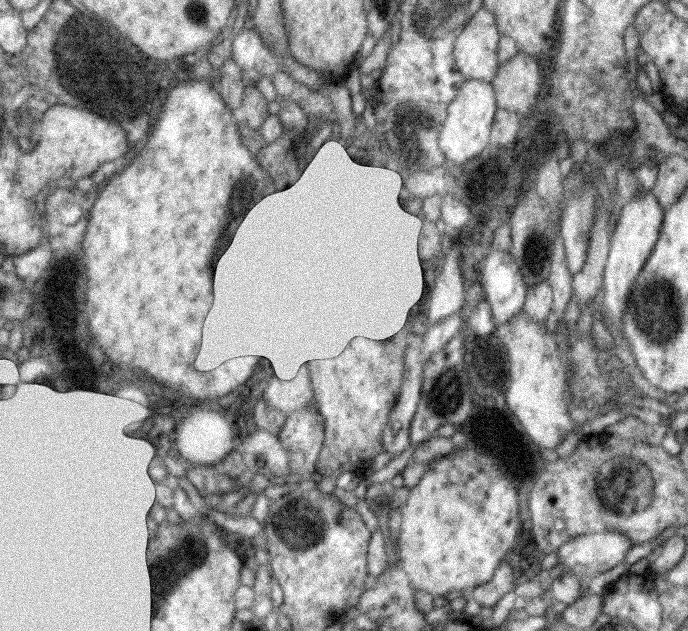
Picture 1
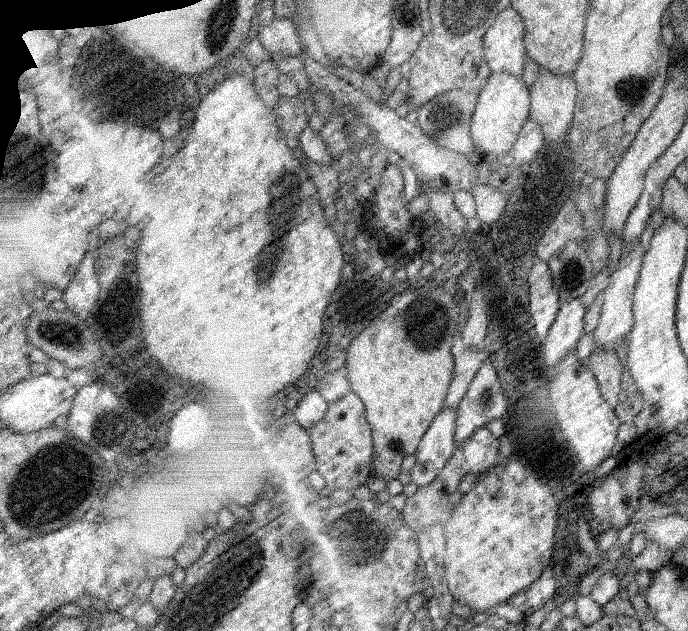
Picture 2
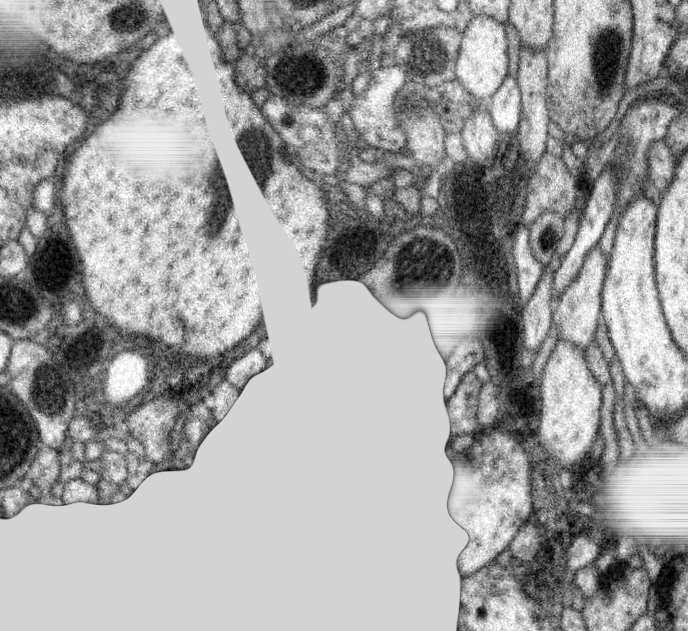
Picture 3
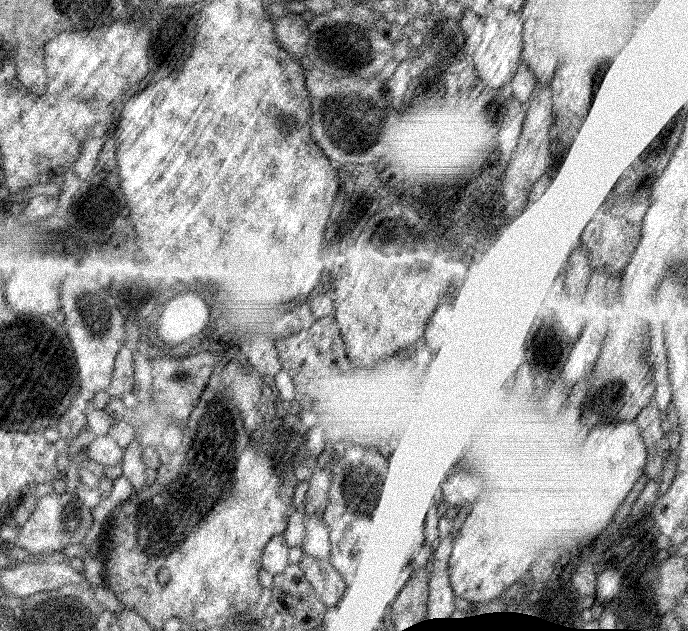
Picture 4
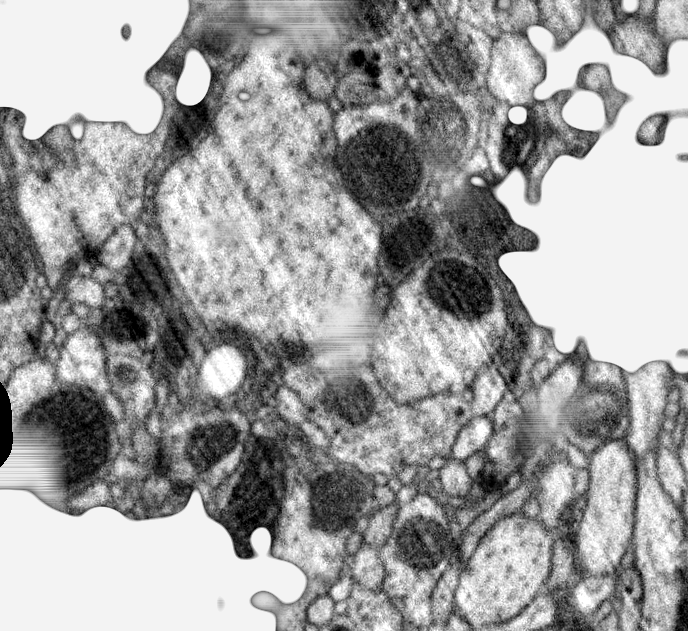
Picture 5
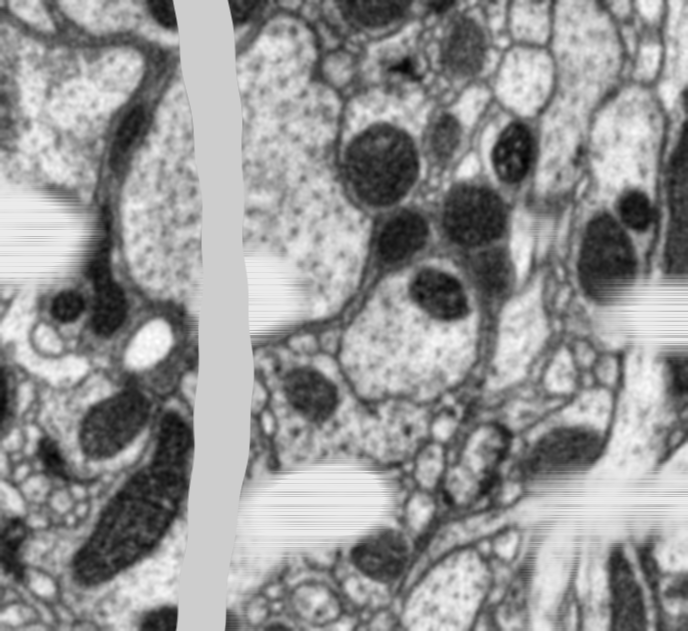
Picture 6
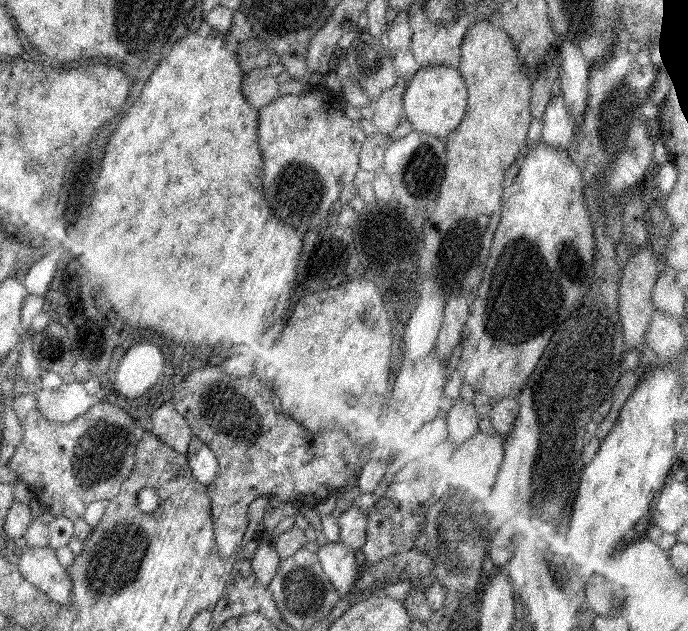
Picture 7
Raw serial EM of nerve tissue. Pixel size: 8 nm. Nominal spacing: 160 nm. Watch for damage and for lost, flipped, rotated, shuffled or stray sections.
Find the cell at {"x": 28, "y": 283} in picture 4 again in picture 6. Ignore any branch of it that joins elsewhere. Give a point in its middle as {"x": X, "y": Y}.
{"x": 15, "y": 327}

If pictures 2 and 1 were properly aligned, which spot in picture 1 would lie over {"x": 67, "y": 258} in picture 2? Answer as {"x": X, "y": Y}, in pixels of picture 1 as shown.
{"x": 27, "y": 222}

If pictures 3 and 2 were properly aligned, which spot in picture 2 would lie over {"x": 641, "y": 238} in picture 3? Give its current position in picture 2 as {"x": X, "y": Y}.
{"x": 672, "y": 291}

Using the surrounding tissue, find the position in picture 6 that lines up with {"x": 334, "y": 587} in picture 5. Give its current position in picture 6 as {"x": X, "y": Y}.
{"x": 280, "y": 585}

